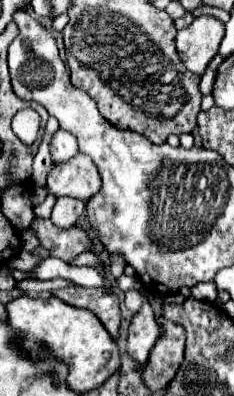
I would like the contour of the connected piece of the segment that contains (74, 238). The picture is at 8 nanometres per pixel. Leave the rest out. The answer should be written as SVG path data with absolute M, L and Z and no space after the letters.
M34 219L30 223L30 231L40 241L40 247L50 251L50 257L58 257L66 263L70 263L80 253L90 251L94 245L88 229L84 229L78 223L72 225L70 229L60 229L52 221Z

